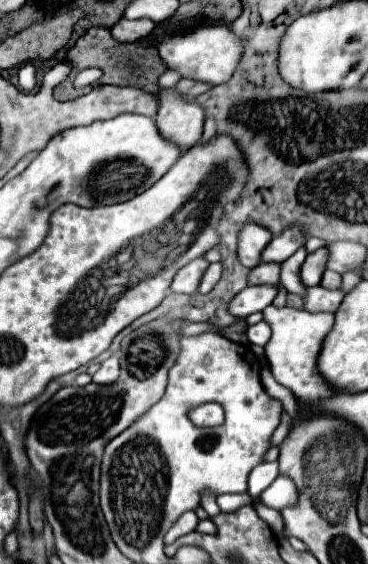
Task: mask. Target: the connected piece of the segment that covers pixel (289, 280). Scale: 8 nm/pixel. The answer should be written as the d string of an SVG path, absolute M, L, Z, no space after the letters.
M300 246L288 260L284 260L280 266L282 266L282 272L280 272L280 284L284 284L284 288L289 293L294 293L302 298L306 294L307 287L302 284L300 280L300 267L304 258L307 256L306 246Z

